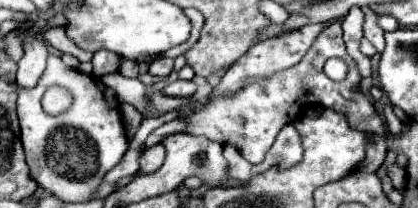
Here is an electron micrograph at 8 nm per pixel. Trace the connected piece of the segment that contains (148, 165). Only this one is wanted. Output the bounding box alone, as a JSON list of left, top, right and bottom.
[140,145,164,173]

